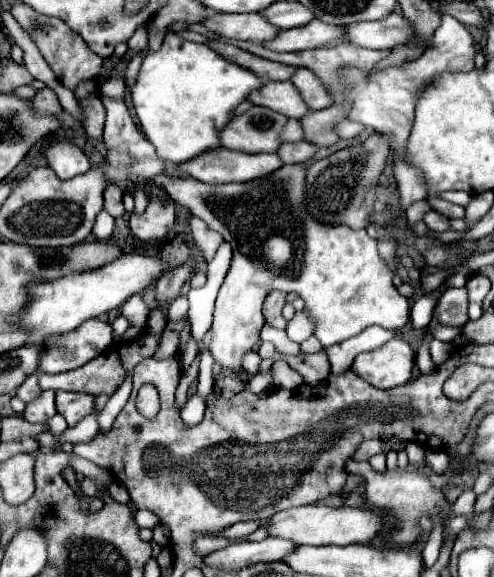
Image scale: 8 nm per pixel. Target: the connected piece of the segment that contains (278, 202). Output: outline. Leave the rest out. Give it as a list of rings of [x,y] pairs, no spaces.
[[[283,166],[271,176],[243,182],[243,184],[223,184],[213,186],[199,182],[195,178],[169,178],[155,176],[155,184],[163,186],[169,198],[189,208],[197,218],[201,218],[211,230],[219,232],[233,246],[233,262],[225,276],[225,282],[219,290],[213,324],[211,324],[211,356],[223,370],[233,370],[237,378],[249,382],[249,374],[243,368],[243,356],[259,344],[259,332],[263,328],[261,304],[269,290],[295,292],[305,300],[305,312],[315,324],[315,336],[323,348],[339,344],[367,326],[383,326],[391,330],[401,330],[409,322],[409,302],[393,286],[393,272],[387,268],[383,258],[377,252],[377,240],[369,238],[365,230],[351,230],[347,226],[327,228],[317,220],[311,220],[303,204],[303,184],[305,168],[303,166]]]

